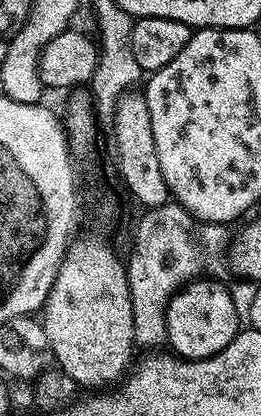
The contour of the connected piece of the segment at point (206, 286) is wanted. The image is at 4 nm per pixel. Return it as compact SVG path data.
M192 280L176 291L167 306L167 343L178 357L188 360L208 358L225 348L241 329L241 310L219 282Z

